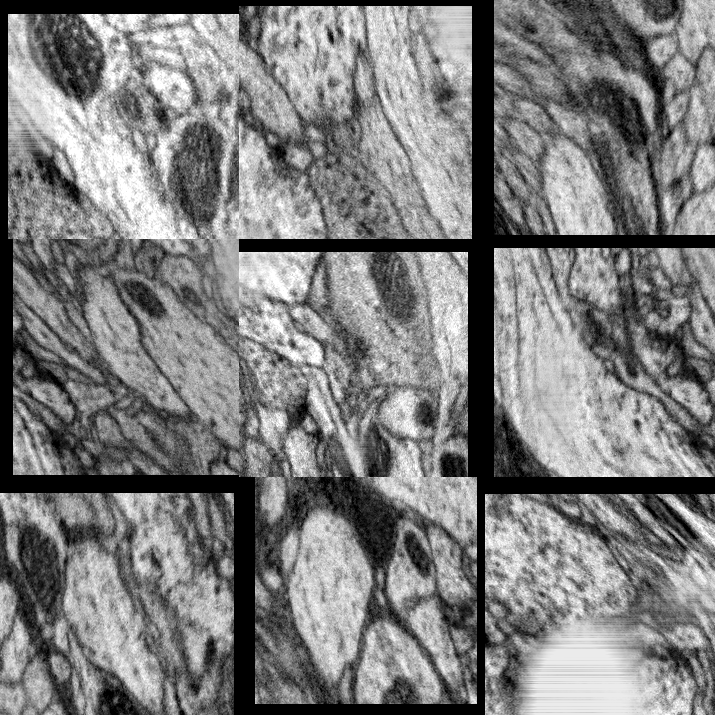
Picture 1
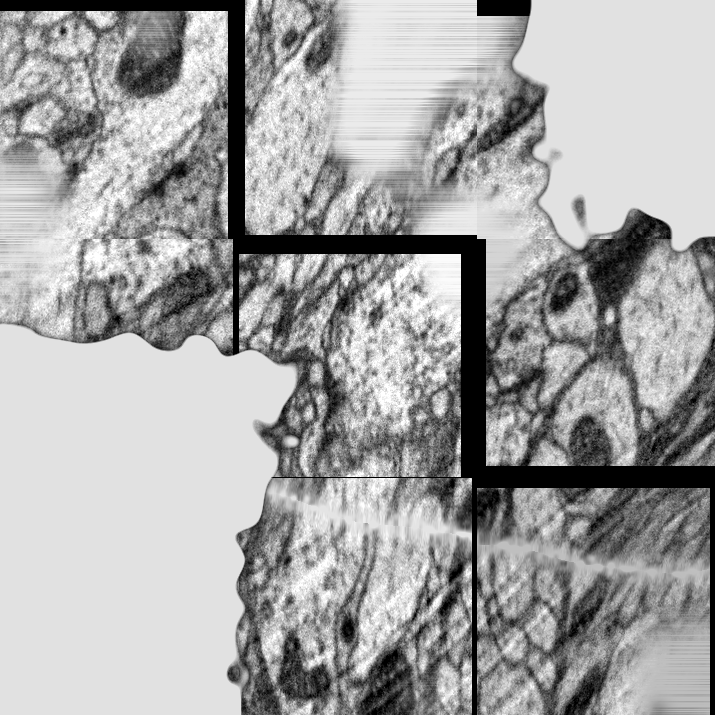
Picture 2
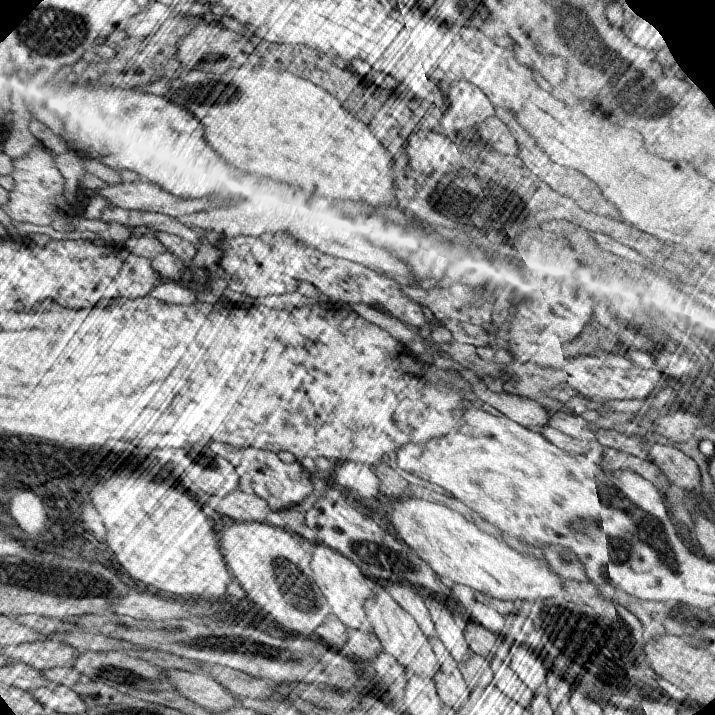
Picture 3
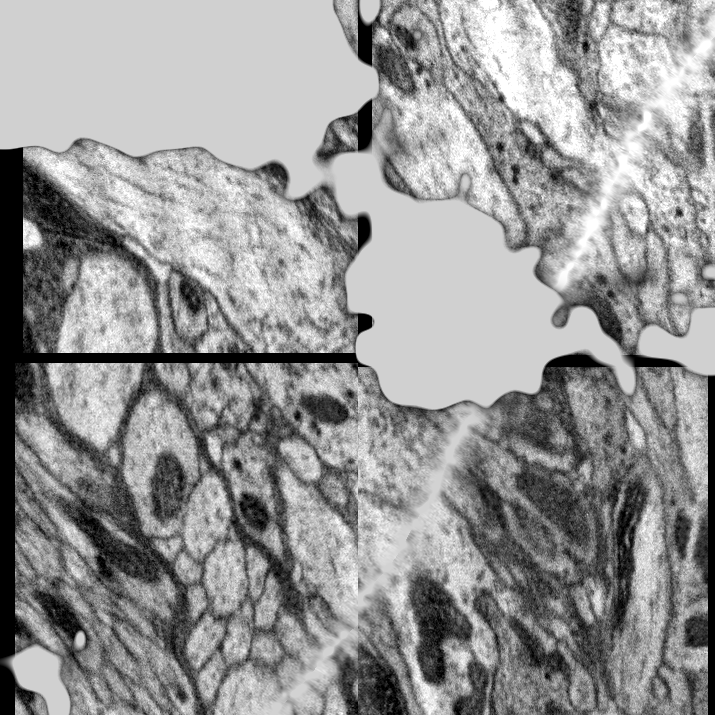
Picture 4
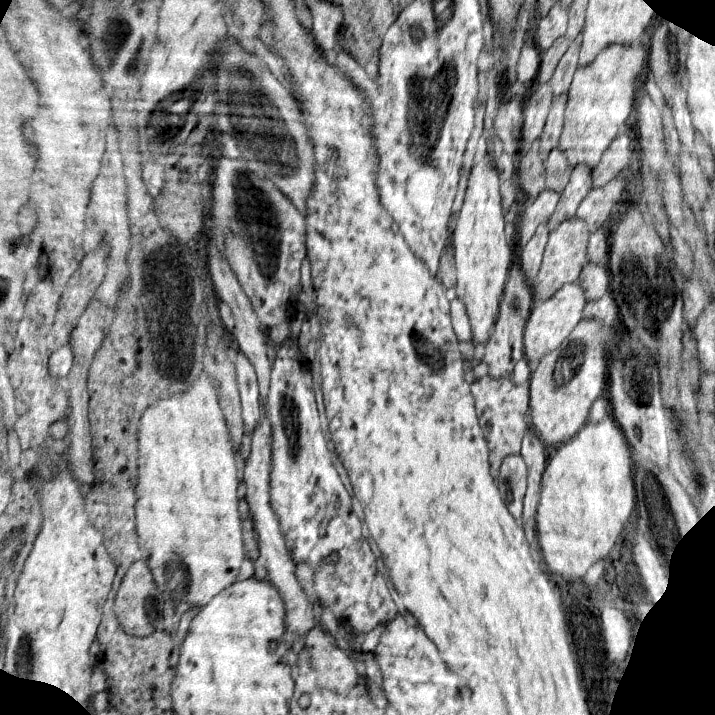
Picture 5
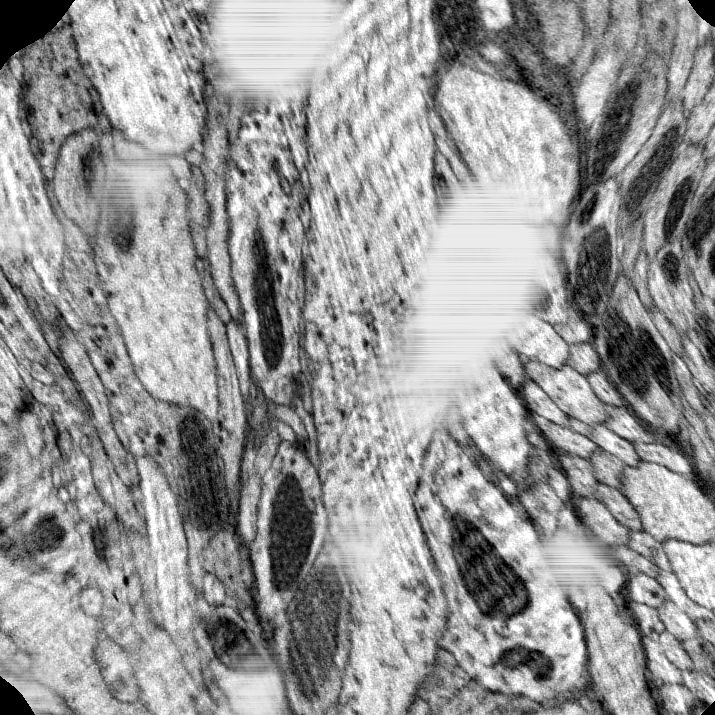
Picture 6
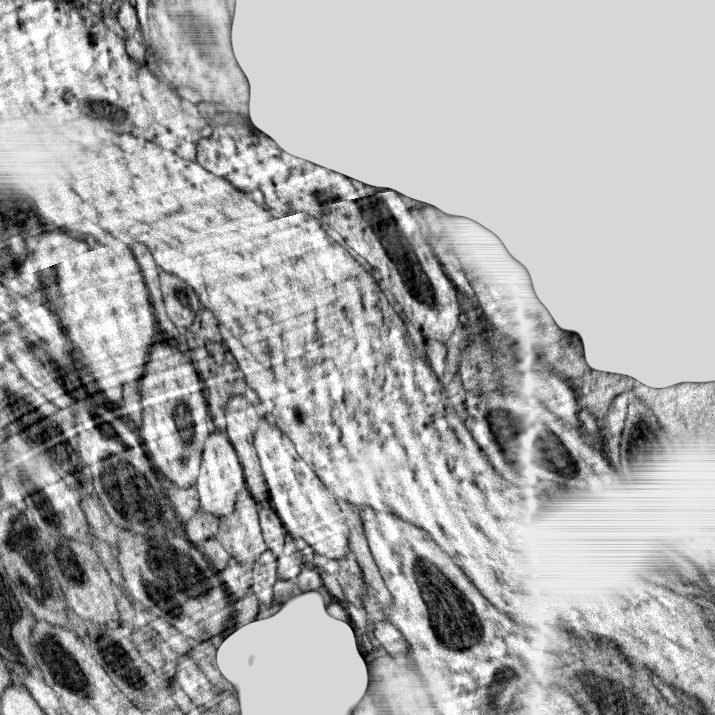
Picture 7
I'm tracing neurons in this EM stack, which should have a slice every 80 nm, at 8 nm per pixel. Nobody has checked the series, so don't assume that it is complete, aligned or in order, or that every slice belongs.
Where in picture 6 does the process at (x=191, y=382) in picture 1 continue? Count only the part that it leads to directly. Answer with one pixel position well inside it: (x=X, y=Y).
(x=156, y=303)

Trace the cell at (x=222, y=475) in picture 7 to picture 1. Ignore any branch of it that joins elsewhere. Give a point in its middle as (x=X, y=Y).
(x=706, y=18)

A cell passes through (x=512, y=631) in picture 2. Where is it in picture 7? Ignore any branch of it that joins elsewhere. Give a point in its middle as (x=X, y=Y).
(x=265, y=575)

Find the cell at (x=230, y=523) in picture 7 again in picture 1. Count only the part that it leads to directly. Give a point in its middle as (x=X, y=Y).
(x=709, y=111)

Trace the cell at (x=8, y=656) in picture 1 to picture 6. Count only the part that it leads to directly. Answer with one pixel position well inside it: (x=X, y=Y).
(x=566, y=440)

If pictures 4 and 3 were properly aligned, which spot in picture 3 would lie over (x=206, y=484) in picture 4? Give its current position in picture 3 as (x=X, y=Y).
(x=315, y=551)

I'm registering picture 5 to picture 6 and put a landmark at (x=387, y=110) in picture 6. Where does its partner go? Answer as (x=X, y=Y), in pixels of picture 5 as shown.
(x=485, y=561)

